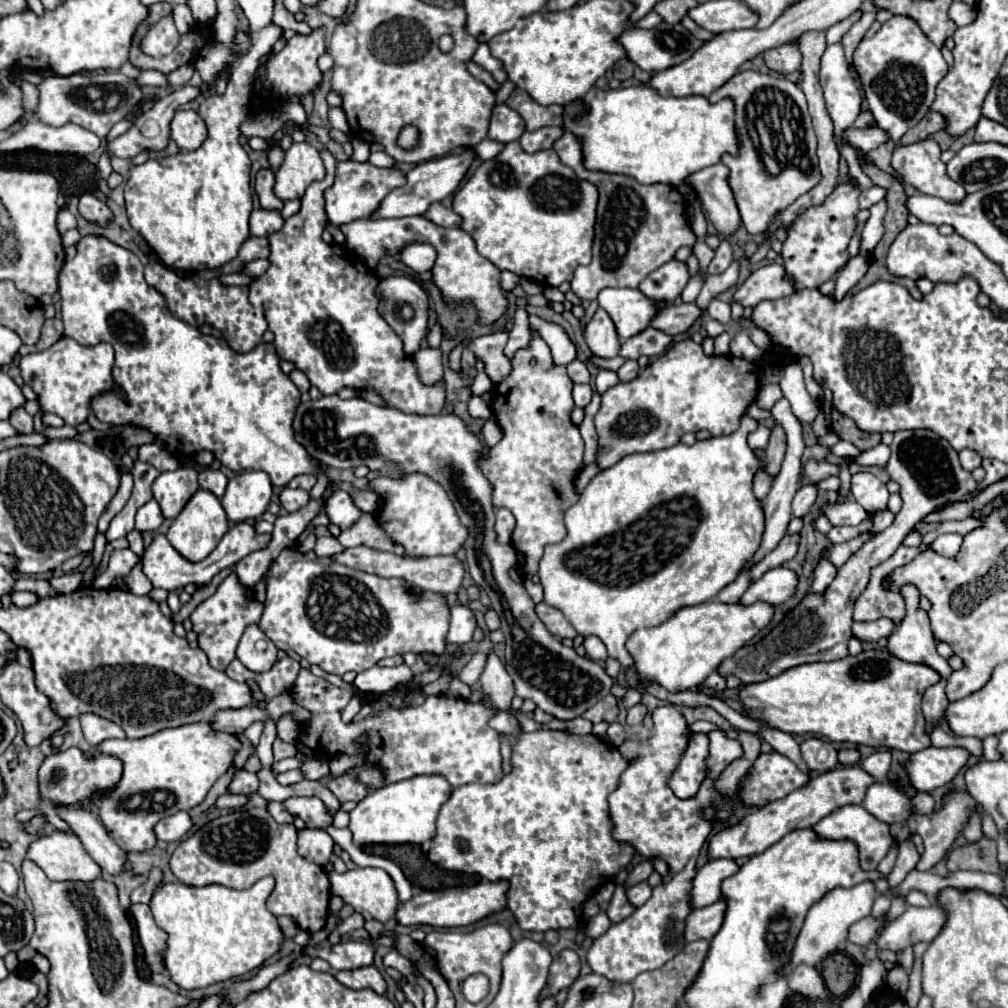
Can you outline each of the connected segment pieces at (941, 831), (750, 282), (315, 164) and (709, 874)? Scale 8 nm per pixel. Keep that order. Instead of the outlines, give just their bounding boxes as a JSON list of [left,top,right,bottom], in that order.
[[909,792,975,870],[733,262,795,308],[273,142,325,202],[691,858,739,908]]

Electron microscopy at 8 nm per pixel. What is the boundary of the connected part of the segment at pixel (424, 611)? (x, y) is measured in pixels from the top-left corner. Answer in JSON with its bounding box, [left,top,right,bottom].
[259,548,449,676]

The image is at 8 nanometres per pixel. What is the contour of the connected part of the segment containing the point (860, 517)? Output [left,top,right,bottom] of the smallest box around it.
[821,500,871,526]

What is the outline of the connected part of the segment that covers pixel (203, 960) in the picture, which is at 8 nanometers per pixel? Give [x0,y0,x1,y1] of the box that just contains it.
[149,876,285,990]

